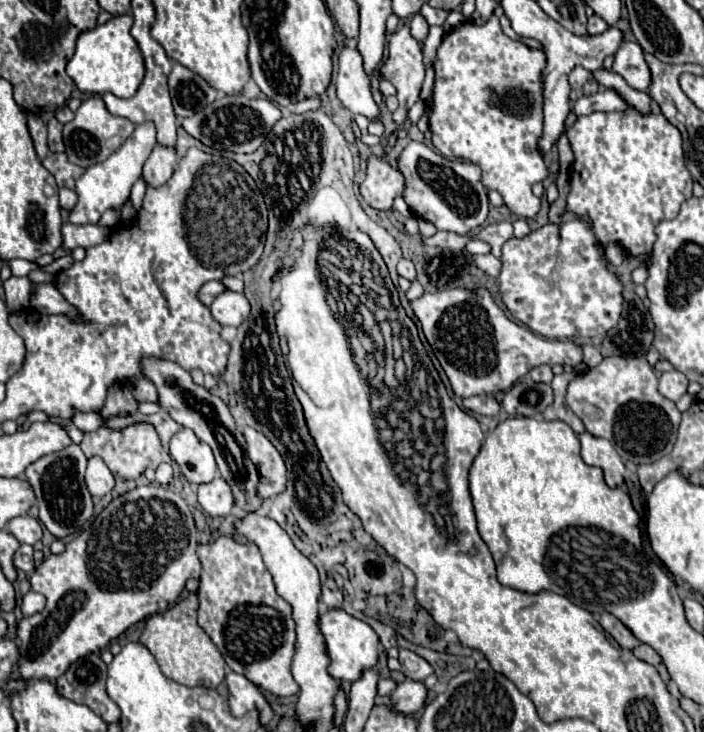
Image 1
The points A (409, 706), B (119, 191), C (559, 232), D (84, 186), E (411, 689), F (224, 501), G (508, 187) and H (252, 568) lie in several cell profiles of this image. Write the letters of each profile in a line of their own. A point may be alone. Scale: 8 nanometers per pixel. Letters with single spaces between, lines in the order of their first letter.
A E
B D
C
F
G
H

